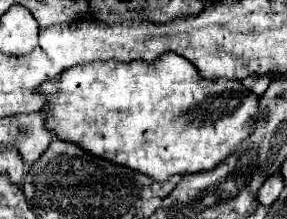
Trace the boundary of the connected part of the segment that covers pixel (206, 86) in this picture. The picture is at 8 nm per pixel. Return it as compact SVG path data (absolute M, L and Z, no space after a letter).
M164 53L152 63L148 63L148 61L130 61L130 63L118 63L118 61L104 61L102 63L102 61L98 61L98 63L88 63L88 65L74 65L68 71L64 71L62 77L46 81L40 87L40 91L46 93L50 99L46 125L48 125L48 129L56 131L60 139L74 141L82 149L88 149L96 157L104 157L104 159L110 159L112 163L118 163L118 165L130 167L134 171L146 173L148 177L156 177L156 181L166 181L172 175L198 173L198 171L208 171L208 169L216 167L220 161L224 161L224 157L228 157L228 153L232 153L232 149L236 149L236 145L240 145L240 141L244 141L244 137L248 137L248 133L252 133L252 121L256 121L256 117L260 117L260 109L258 109L260 95L248 91L242 85L242 81L200 77L200 71L186 57L180 57L176 53Z

